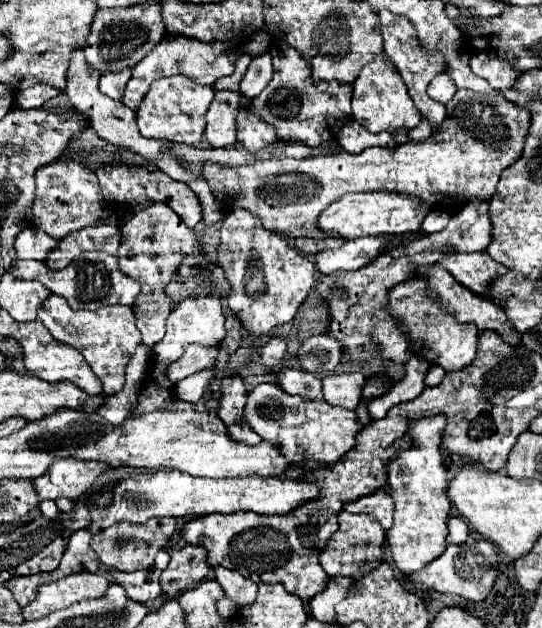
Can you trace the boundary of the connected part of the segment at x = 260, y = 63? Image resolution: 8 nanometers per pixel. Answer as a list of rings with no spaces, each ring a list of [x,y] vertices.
[[[270,52],[263,53],[252,59],[246,75],[240,83],[240,93],[246,97],[256,97],[270,83],[273,75],[272,56]]]

